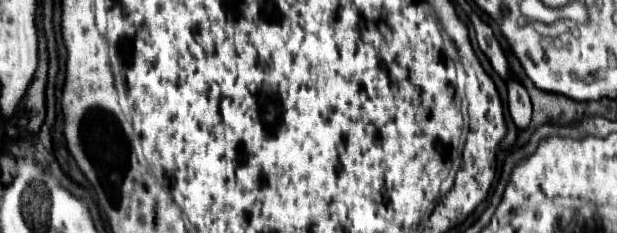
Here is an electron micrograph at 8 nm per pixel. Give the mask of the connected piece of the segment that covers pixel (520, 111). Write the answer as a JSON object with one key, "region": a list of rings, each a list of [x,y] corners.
{"region":[[[515,79],[506,81],[508,92],[508,106],[513,122],[519,128],[529,126],[532,117],[532,102],[525,87]]]}

